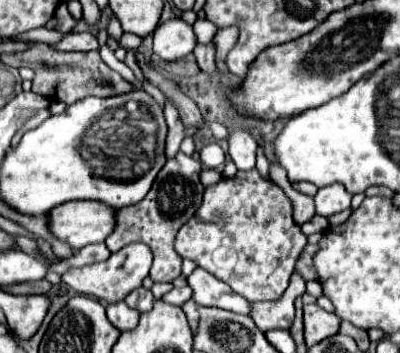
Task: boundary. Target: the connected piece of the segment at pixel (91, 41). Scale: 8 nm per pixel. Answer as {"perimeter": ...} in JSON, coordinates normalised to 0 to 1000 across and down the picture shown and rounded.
{"perimeter":[[[178,91],[153,119],[143,119],[138,136],[153,147],[223,147],[223,142],[243,142],[248,119],[243,119],[243,102],[228,91],[203,91],[203,96]]]}

